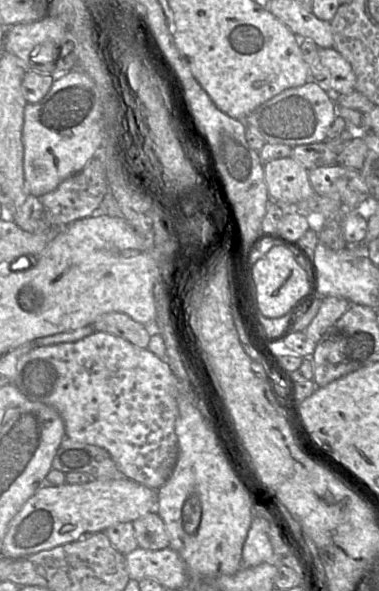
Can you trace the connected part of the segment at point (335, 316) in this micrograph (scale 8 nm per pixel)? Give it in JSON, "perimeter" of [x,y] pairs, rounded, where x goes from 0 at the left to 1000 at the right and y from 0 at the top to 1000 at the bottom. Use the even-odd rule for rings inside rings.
{"perimeter":[[[892,501],[847,503],[839,530],[799,560],[815,574],[836,580],[858,560],[879,550],[923,519],[926,513]]]}

